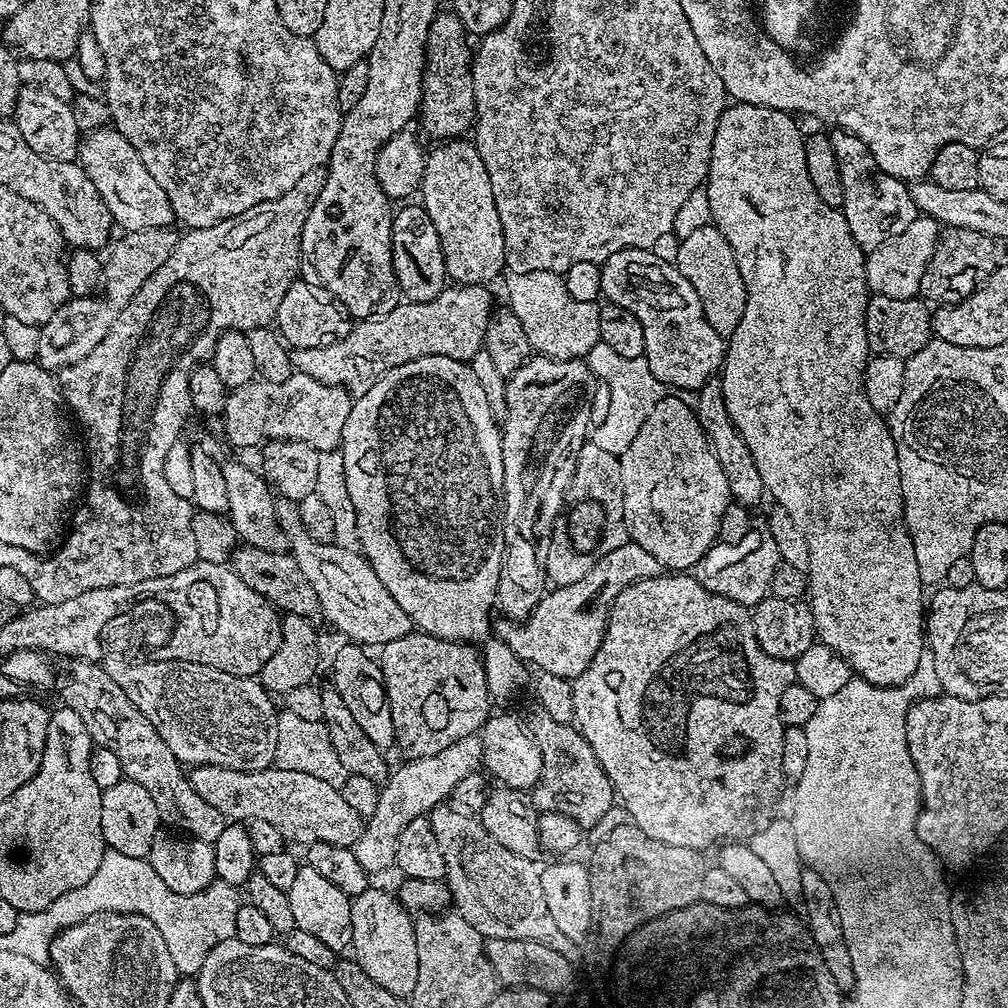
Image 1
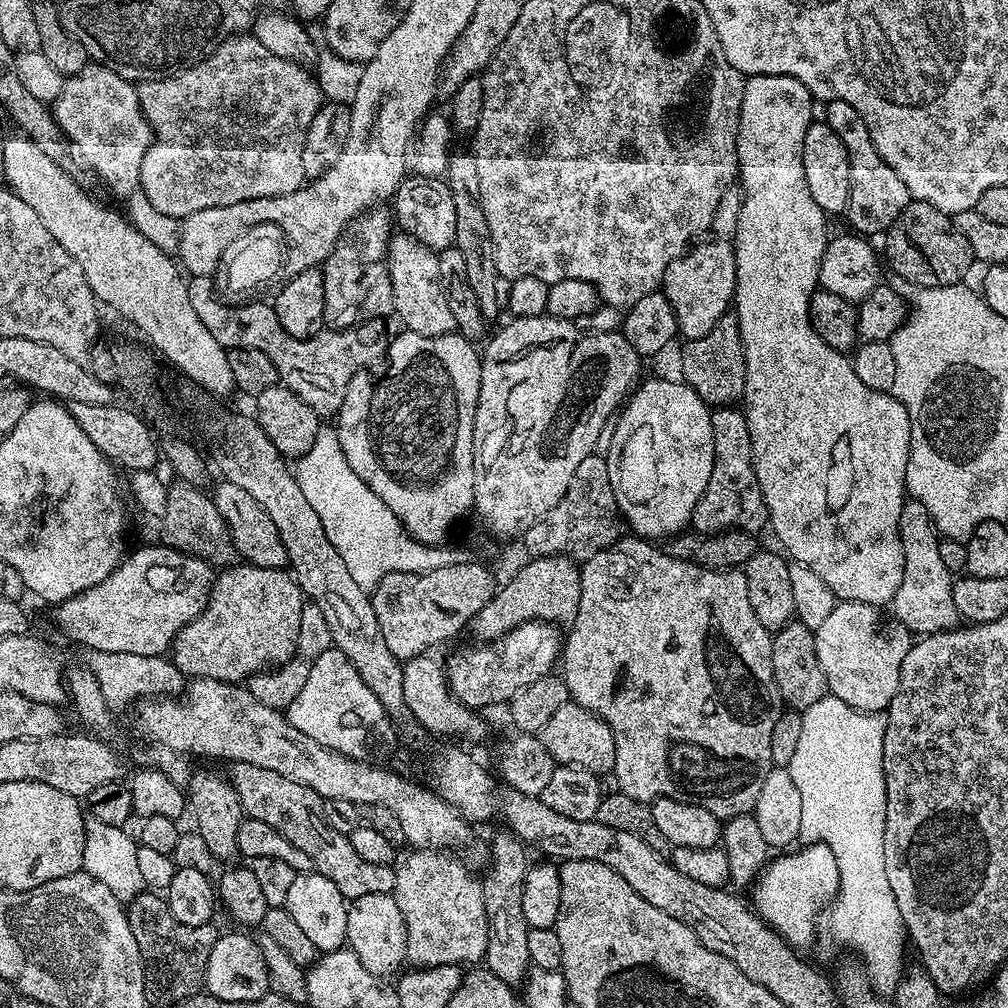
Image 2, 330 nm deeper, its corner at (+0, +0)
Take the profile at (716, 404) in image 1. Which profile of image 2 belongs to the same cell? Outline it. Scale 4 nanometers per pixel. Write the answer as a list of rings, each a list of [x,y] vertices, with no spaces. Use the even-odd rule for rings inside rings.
[[[726,314],[702,338],[684,340],[684,349],[680,352],[680,372],[683,383],[689,384],[709,406],[736,406],[744,399],[746,386],[746,366],[744,365],[744,347],[740,337],[740,327],[735,319]]]

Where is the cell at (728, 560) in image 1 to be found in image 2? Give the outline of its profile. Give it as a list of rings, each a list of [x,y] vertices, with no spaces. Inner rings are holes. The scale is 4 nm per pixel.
[[[720,406],[712,412],[714,466],[710,482],[694,510],[690,524],[697,533],[750,532],[760,534],[769,527],[768,507],[754,470],[750,430],[743,411],[736,406]]]

